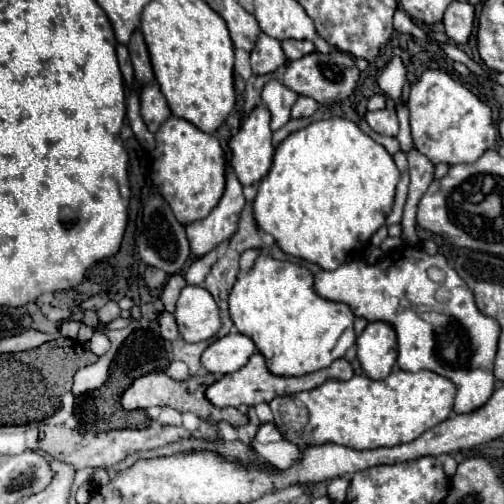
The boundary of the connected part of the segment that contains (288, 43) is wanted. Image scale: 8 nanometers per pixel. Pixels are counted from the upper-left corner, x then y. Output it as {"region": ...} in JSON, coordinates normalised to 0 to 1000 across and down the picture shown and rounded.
{"region":[[[563,77],[560,81],[560,97],[563,97],[563,105],[567,105],[567,113],[575,121],[579,117],[595,117],[595,113],[627,101],[619,81],[587,81],[587,77]]]}

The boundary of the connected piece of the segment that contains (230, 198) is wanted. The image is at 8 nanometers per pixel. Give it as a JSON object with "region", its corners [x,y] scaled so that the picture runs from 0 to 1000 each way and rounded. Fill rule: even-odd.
{"region":[[[448,331],[448,379],[437,403],[417,419],[409,435],[397,435],[369,450],[373,478],[385,510],[401,510],[421,498],[444,474],[456,474],[468,462],[468,442],[476,435],[476,419],[484,411],[480,367],[460,347],[460,331]]]}

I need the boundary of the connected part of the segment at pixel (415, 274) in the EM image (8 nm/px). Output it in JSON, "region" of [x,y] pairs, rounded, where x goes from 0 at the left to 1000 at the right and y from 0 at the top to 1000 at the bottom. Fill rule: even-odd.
{"region":[[[798,490],[790,498],[766,502],[746,526],[730,526],[722,518],[698,518],[683,522],[663,538],[635,538],[627,542],[627,581],[655,593],[655,597],[679,597],[690,601],[702,617],[706,629],[722,629],[730,637],[770,637],[782,645],[786,665],[790,665],[790,728],[802,736],[861,736],[885,752],[893,752],[905,764],[905,792],[901,792],[901,815],[921,819],[921,815],[940,815],[952,808],[952,800],[968,796],[968,784],[976,784],[984,768],[980,752],[980,708],[984,708],[984,685],[992,669],[992,645],[984,633],[960,625],[948,617],[940,601],[940,585],[929,573],[929,565],[905,546],[897,530],[889,530],[885,514],[877,506],[849,506],[837,494],[817,494],[817,490]],[[869,530],[885,542],[885,554],[877,562],[861,562],[849,550],[849,534]],[[885,577],[885,589],[873,581]],[[829,617],[865,617],[881,625],[881,645],[857,645],[829,629]]]}

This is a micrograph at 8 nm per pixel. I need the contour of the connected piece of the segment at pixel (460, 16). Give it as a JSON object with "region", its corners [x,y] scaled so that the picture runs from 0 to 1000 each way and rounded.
{"region":[[[897,2],[881,26],[881,58],[897,85],[921,89],[940,54],[940,14],[933,6]]]}

